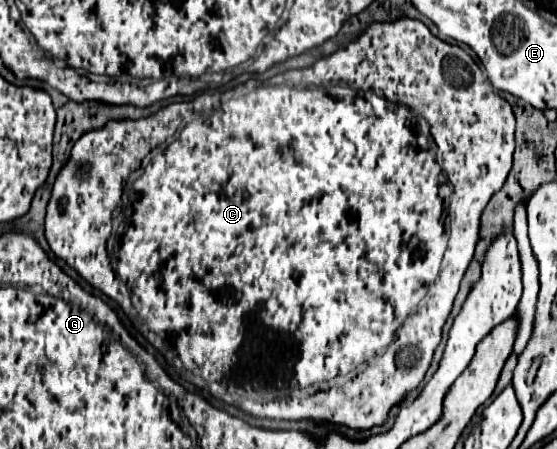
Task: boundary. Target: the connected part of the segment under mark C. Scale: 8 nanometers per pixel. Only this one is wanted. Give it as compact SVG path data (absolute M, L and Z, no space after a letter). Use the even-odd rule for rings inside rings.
M401 16L395 22L371 22L359 38L347 44L347 48L339 48L331 56L317 60L308 68L288 70L283 76L289 86L259 86L251 92L248 90L245 96L221 100L219 106L209 112L205 110L209 108L211 100L199 106L187 106L187 102L173 102L159 112L141 118L141 126L139 120L111 120L107 126L103 126L103 130L89 130L87 134L83 134L83 138L79 138L79 142L75 142L75 146L71 148L71 156L61 166L51 188L51 200L47 204L45 216L45 238L57 258L65 260L93 288L113 298L125 310L125 314L129 314L131 322L139 324L139 314L139 318L143 320L143 324L149 326L149 330L173 336L177 356L183 362L185 370L201 376L207 384L217 384L217 398L225 404L233 404L257 418L291 422L313 420L331 422L353 430L371 430L373 426L383 426L387 422L391 408L401 404L405 396L421 384L425 372L431 366L433 352L441 342L443 326L451 314L459 282L473 258L479 240L482 212L489 204L491 196L501 190L512 168L515 116L511 104L487 86L487 80L481 70L477 78L477 64L463 48L439 40L429 32L423 22L407 16ZM417 116L423 116L429 122L431 138L421 132ZM183 126L185 130L181 130L179 136L165 150L157 152L147 162L143 174L129 188L137 194L137 198L131 206L131 214L121 220L115 232L115 272L105 250L105 242L111 236L111 222L121 202L123 180L129 176L131 170L141 164L141 160L155 146L159 146L165 138L169 138L169 134L173 136L177 128Z

